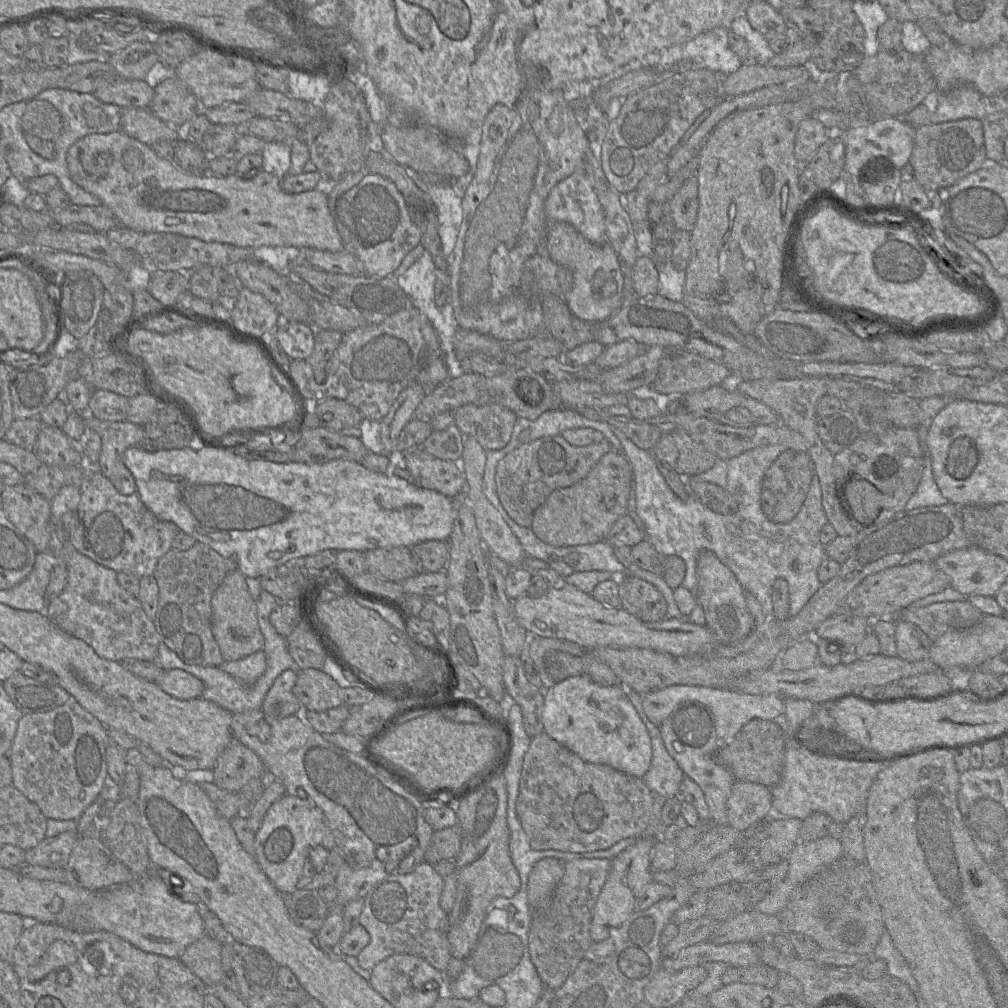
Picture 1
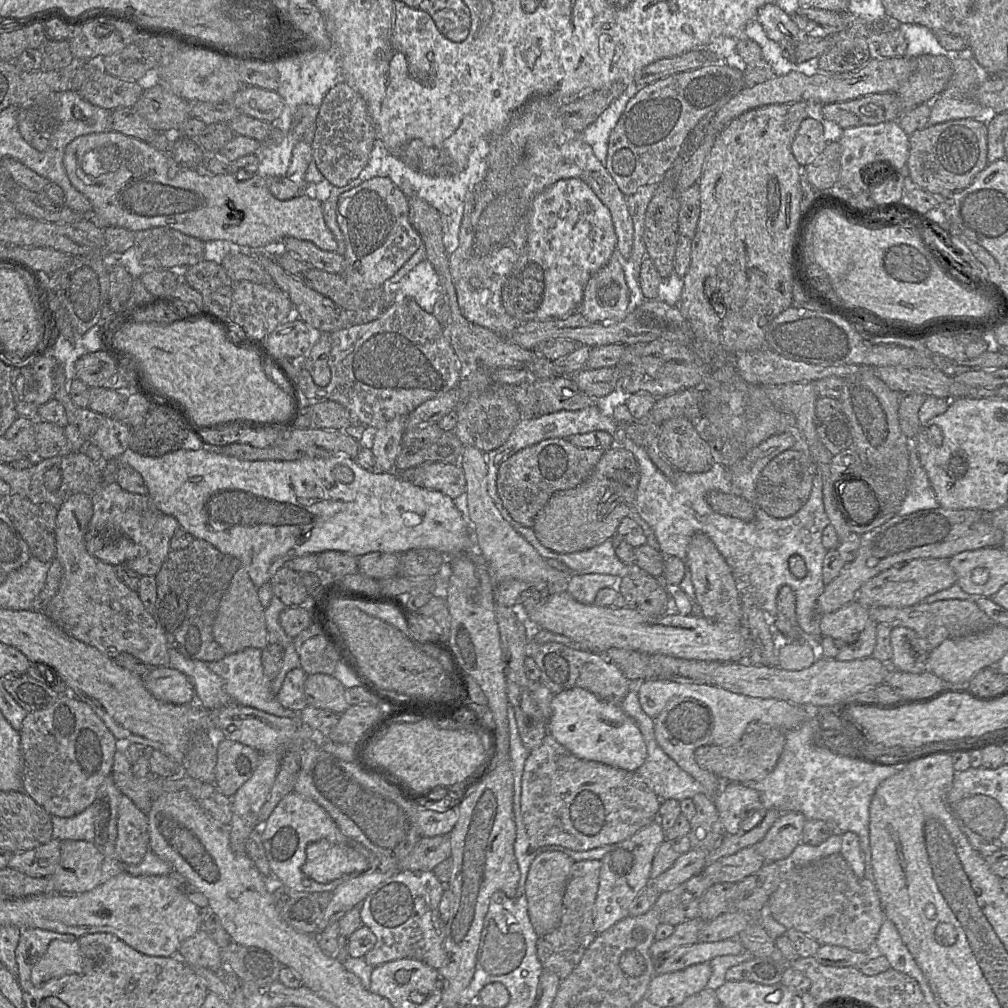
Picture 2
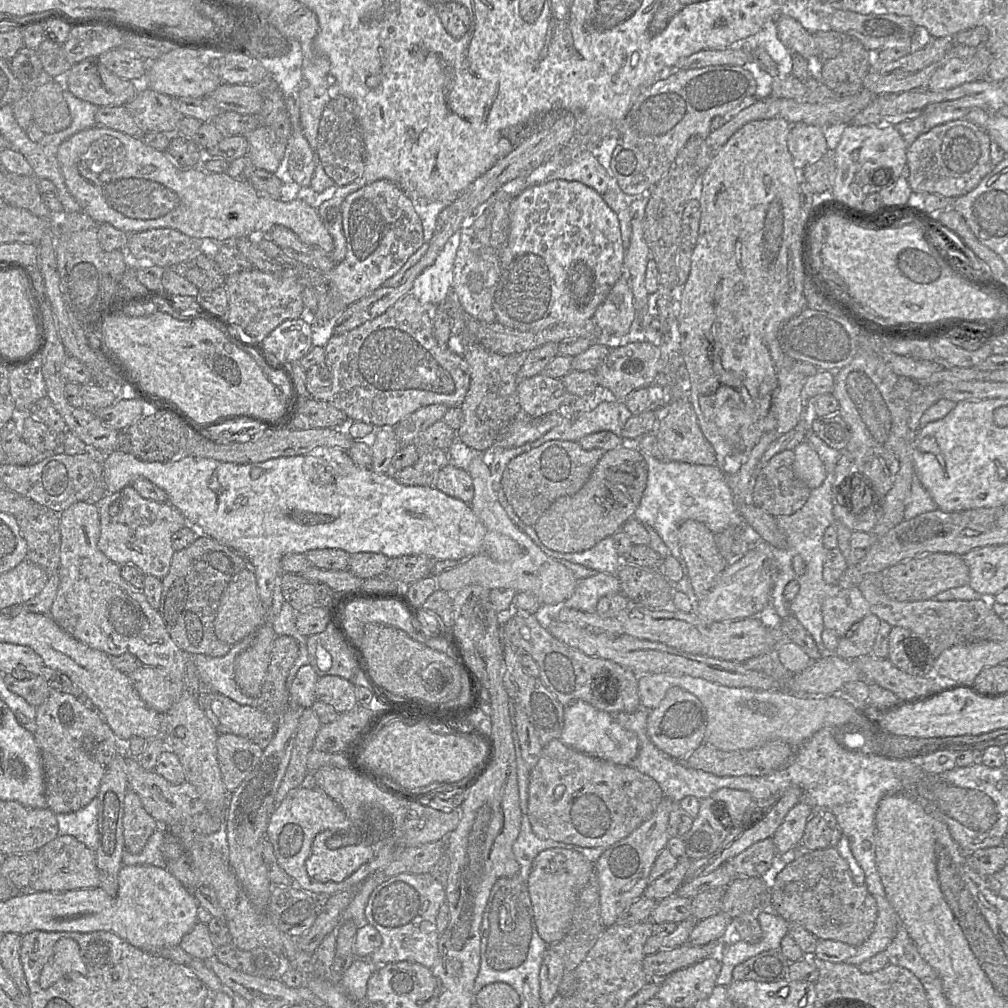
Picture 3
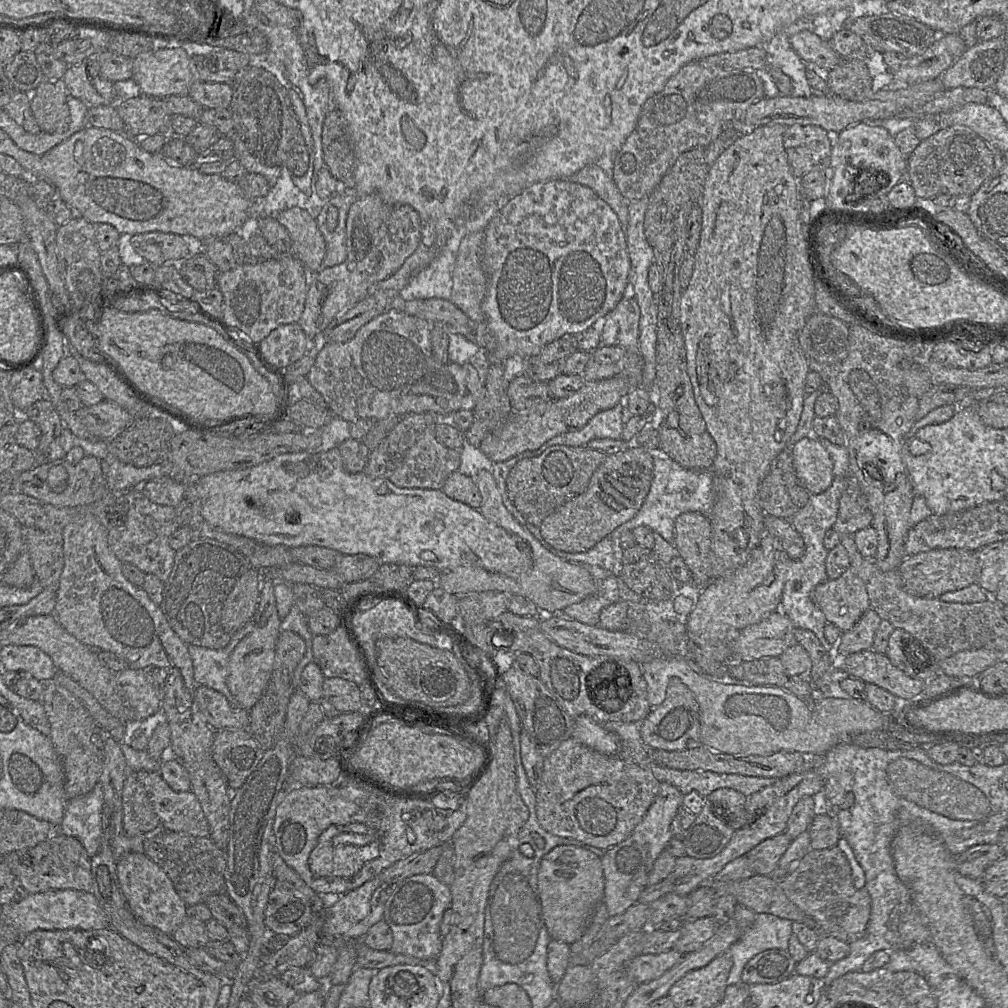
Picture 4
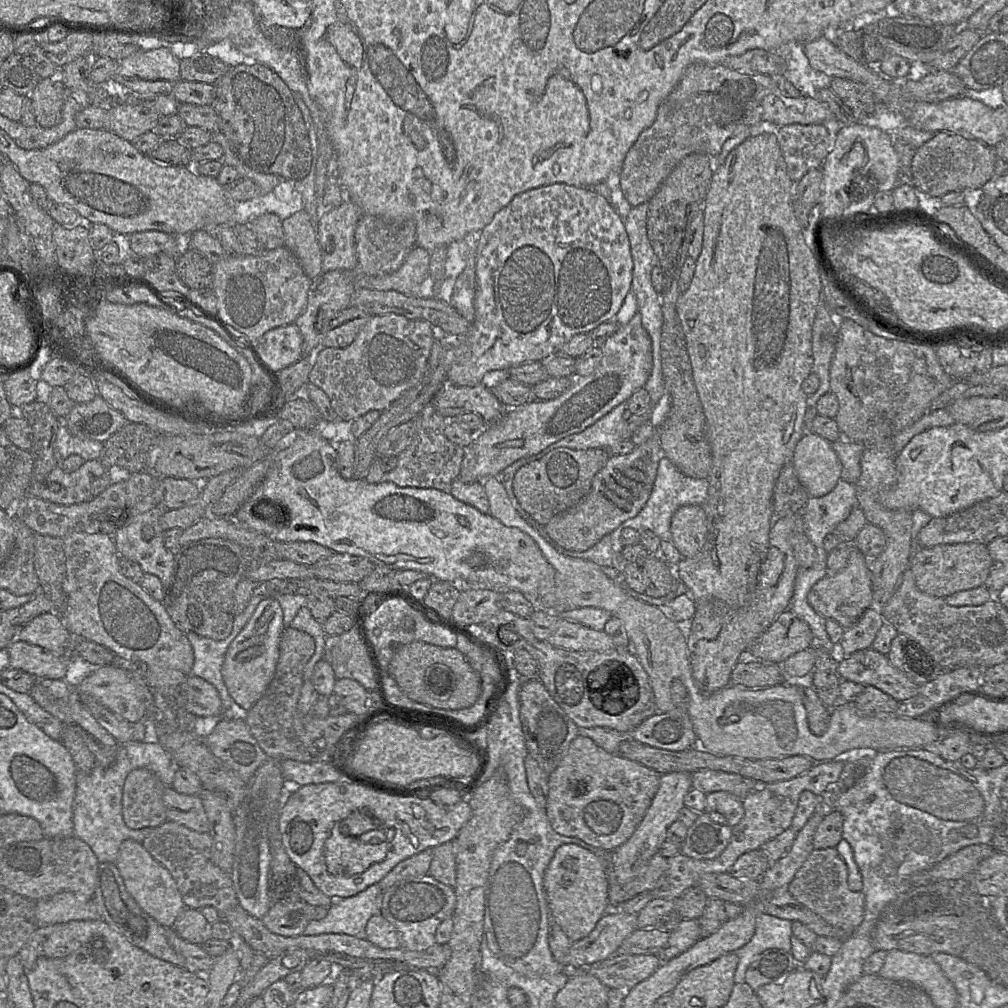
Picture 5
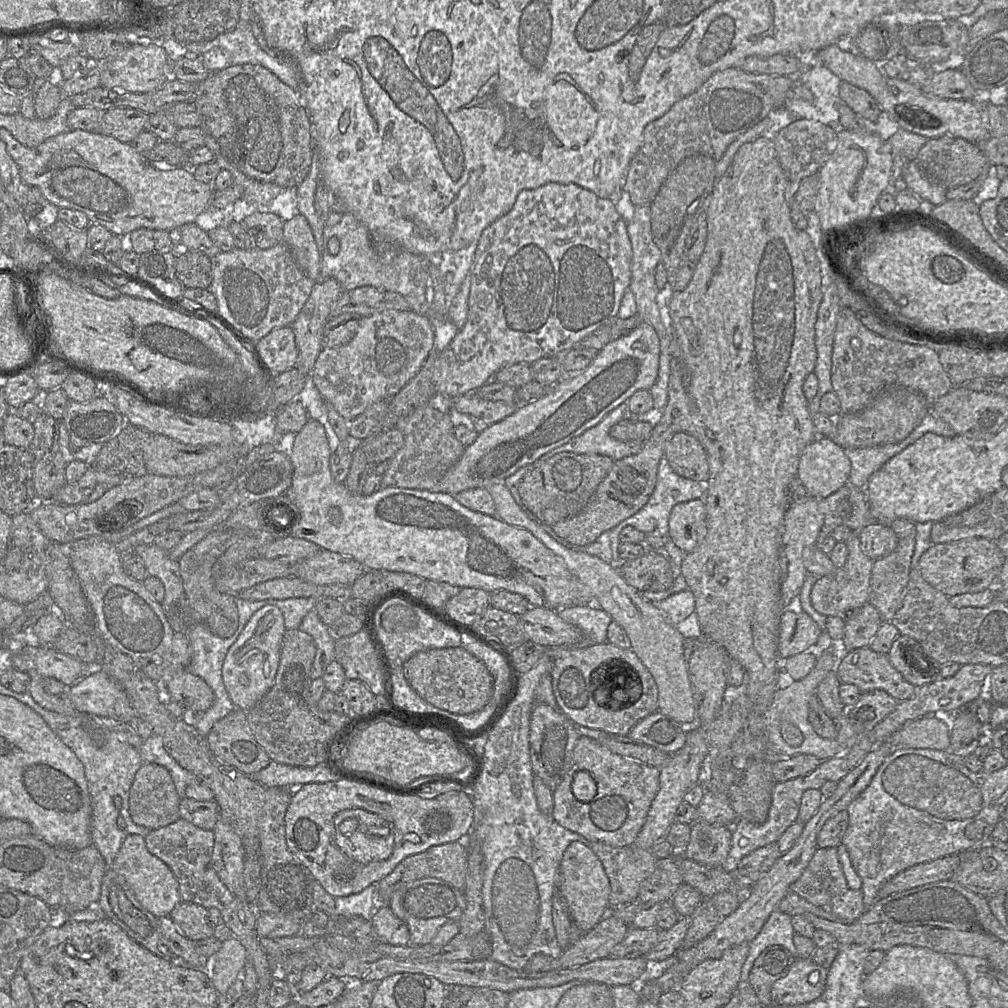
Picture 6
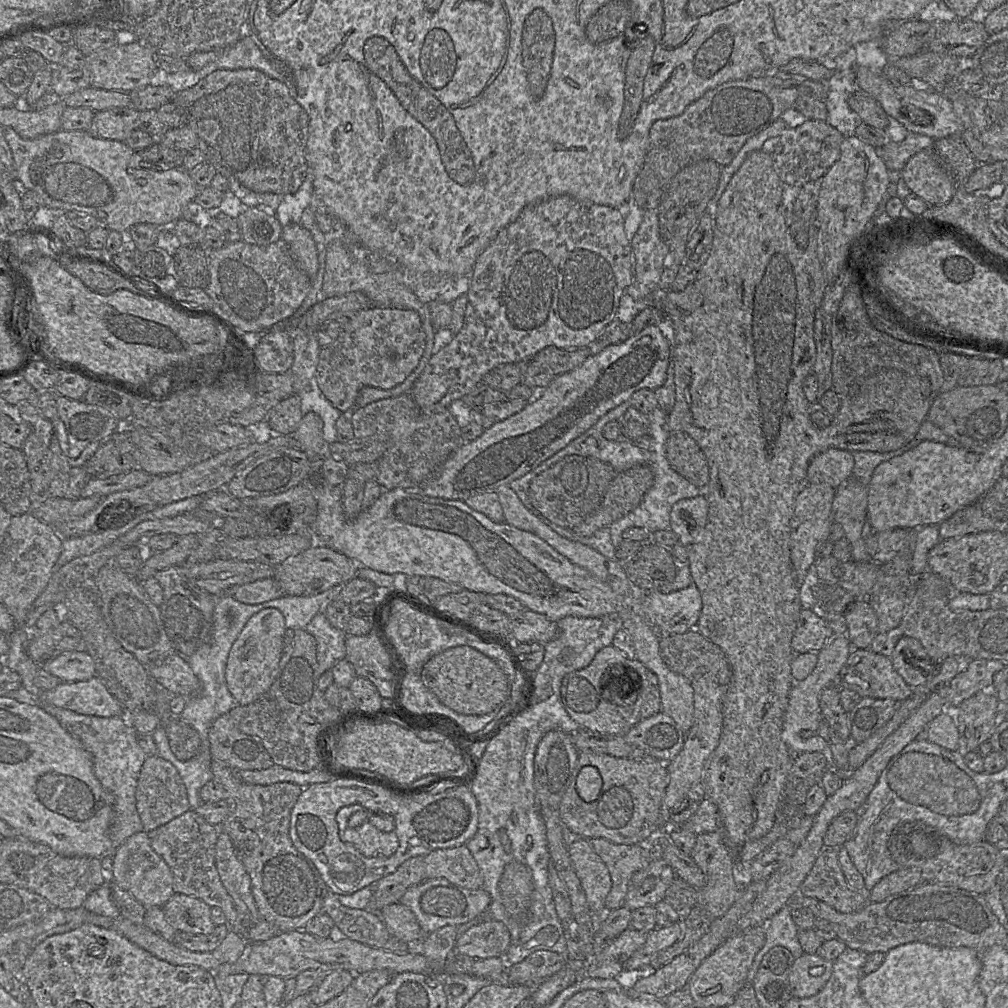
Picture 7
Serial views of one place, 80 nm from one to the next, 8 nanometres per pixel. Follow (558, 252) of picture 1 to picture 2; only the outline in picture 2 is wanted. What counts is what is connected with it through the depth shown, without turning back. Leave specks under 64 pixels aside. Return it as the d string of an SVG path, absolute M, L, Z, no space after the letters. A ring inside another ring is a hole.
M615 249L609 262L591 276L584 287L578 312L591 322L617 322L629 313L629 289L623 269L624 259Z

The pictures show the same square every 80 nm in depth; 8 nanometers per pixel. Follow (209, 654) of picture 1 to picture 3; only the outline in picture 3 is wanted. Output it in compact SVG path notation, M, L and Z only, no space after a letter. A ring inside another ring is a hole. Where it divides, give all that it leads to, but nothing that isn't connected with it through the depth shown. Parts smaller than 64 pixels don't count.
M199 536L192 545L174 552L169 572L161 580L162 595L158 612L172 640L182 651L189 655L210 657L223 657L229 652L231 646L217 638L214 623L225 589L246 567L249 565L245 557L209 536Z

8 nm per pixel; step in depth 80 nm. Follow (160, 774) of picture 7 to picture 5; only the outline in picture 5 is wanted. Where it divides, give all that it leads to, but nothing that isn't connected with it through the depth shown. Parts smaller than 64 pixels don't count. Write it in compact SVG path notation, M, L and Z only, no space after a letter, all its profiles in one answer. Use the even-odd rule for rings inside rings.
M146 768L133 769L126 777L122 795L122 815L130 829L155 828L167 821L166 808L163 803L165 785L157 776Z

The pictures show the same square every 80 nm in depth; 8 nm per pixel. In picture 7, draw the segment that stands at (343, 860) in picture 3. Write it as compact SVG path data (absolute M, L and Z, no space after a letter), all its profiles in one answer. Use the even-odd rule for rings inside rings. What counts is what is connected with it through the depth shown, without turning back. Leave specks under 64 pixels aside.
M358 804L340 808L336 814L339 838L344 843L353 845L366 857L390 857L399 847L399 840L395 830L388 832L379 830L370 822L371 817L354 828L348 825L352 816L367 810L367 808Z

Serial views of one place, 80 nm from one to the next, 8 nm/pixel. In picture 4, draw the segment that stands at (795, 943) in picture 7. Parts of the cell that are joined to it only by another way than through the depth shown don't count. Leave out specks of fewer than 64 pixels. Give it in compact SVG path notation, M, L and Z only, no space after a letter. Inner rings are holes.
M756 914L752 926L743 928L739 940L729 948L733 965L727 986L741 982L744 966L757 954L769 949L787 950L792 935L792 922L772 914Z

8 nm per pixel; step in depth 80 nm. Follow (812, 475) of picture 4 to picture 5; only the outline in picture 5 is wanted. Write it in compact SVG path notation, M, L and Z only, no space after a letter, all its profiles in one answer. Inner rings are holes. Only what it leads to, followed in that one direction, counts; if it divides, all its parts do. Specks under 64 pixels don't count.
M807 431L795 446L792 464L810 497L822 497L841 479L842 464L831 443Z

